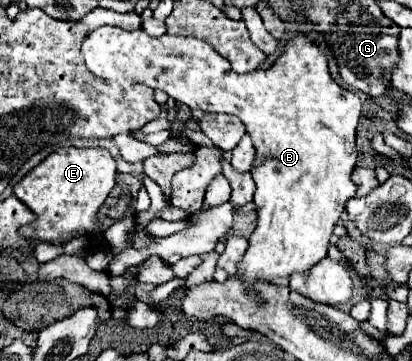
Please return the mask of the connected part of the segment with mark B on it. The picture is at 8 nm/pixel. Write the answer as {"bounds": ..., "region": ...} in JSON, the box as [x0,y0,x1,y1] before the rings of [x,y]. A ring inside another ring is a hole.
{"bounds":[82,26,362,296],"region":[[[100,26],[92,30],[82,42],[82,54],[94,76],[108,80],[128,78],[132,82],[164,90],[170,98],[186,104],[188,108],[234,114],[244,122],[256,148],[252,178],[256,182],[254,204],[258,220],[256,230],[248,240],[250,246],[240,260],[238,276],[244,280],[250,296],[256,296],[258,280],[274,282],[276,278],[306,274],[328,256],[334,224],[340,220],[346,200],[356,196],[356,184],[352,182],[352,170],[358,156],[354,134],[362,116],[362,100],[332,80],[326,56],[308,38],[292,38],[272,68],[254,70],[250,74],[236,74],[230,68],[230,62],[216,54],[216,50],[204,40],[170,34],[152,38],[144,30],[122,30],[116,26]]]}

